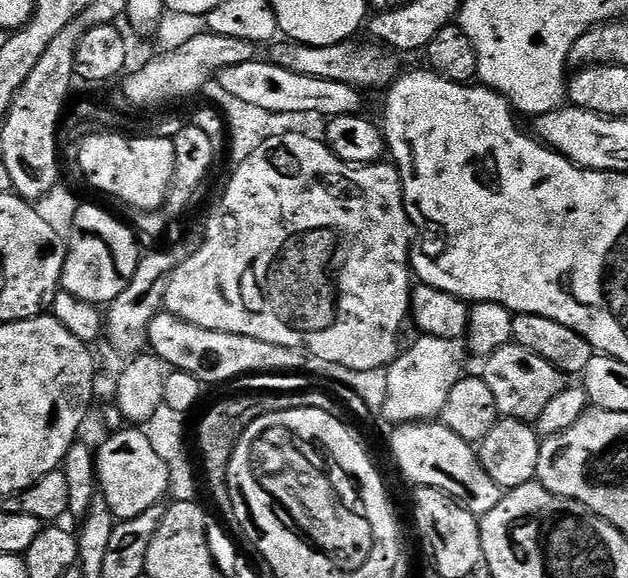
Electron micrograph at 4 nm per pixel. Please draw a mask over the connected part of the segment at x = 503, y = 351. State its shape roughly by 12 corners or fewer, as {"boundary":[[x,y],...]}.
{"boundary":[[514,343],[482,363],[496,410],[538,422],[564,374]]}

